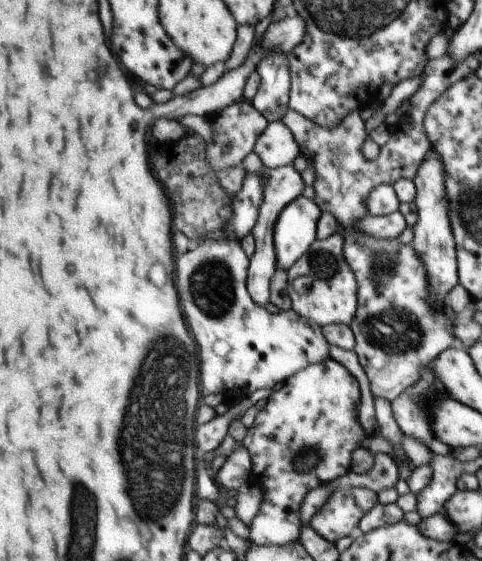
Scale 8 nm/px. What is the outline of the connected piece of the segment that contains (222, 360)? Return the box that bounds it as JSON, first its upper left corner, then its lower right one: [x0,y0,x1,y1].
[176,172,330,402]

